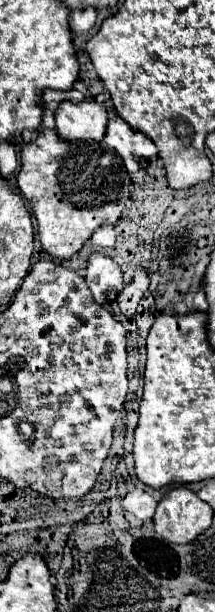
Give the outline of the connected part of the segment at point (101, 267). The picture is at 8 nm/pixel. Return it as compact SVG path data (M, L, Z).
M92 254L86 268L86 282L98 304L108 304L116 300L118 292L124 288L120 266L102 254Z

